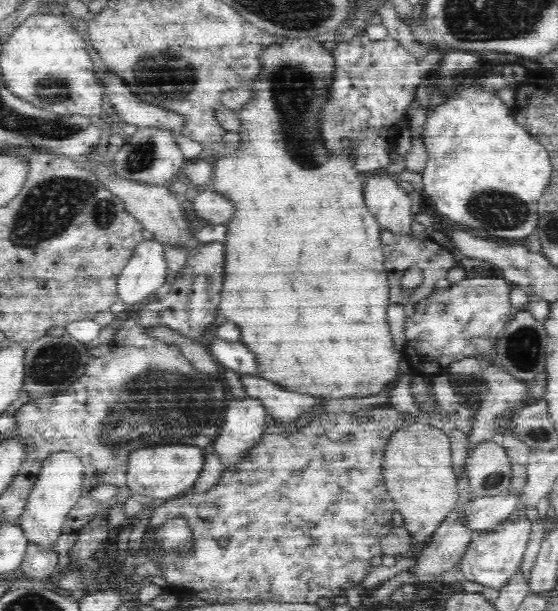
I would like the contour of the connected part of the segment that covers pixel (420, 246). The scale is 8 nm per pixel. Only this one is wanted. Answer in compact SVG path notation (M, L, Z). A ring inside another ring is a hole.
M450 223L445 227L444 224L441 224L439 226L437 225L436 228L449 237L446 247L430 238L415 238L415 234L412 232L401 234L382 230L380 237L381 253L384 258L384 269L387 275L387 281L389 281L389 303L397 303L402 306L407 304L418 304L420 301L427 299L435 291L435 283L439 281L439 279L445 279L448 272L454 267L463 267L467 278L492 276L493 268L495 267L493 267L490 262L479 259L479 257L471 257L470 255L463 255L463 252L455 251L456 245L454 245L451 237L455 230L463 229L461 225ZM416 264L425 273L423 283L412 292L403 292L401 287L397 287L397 285L399 285L401 271Z

